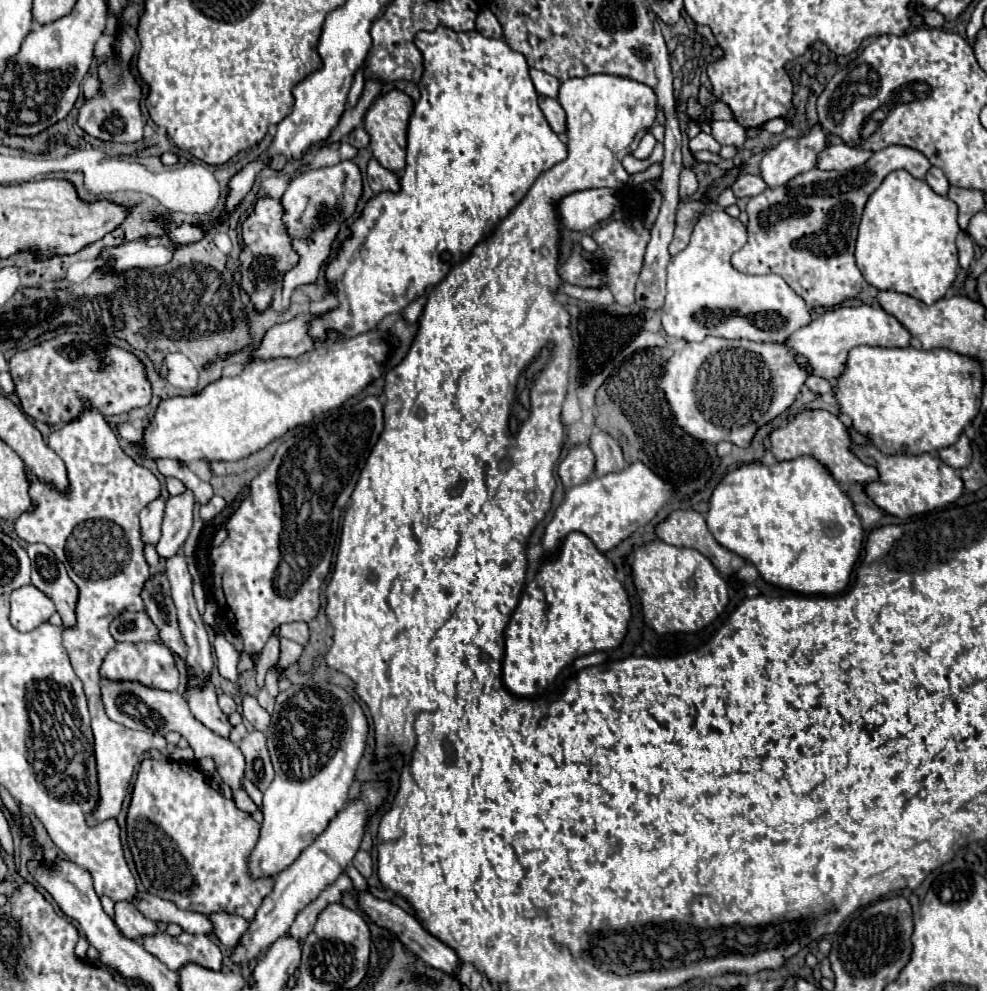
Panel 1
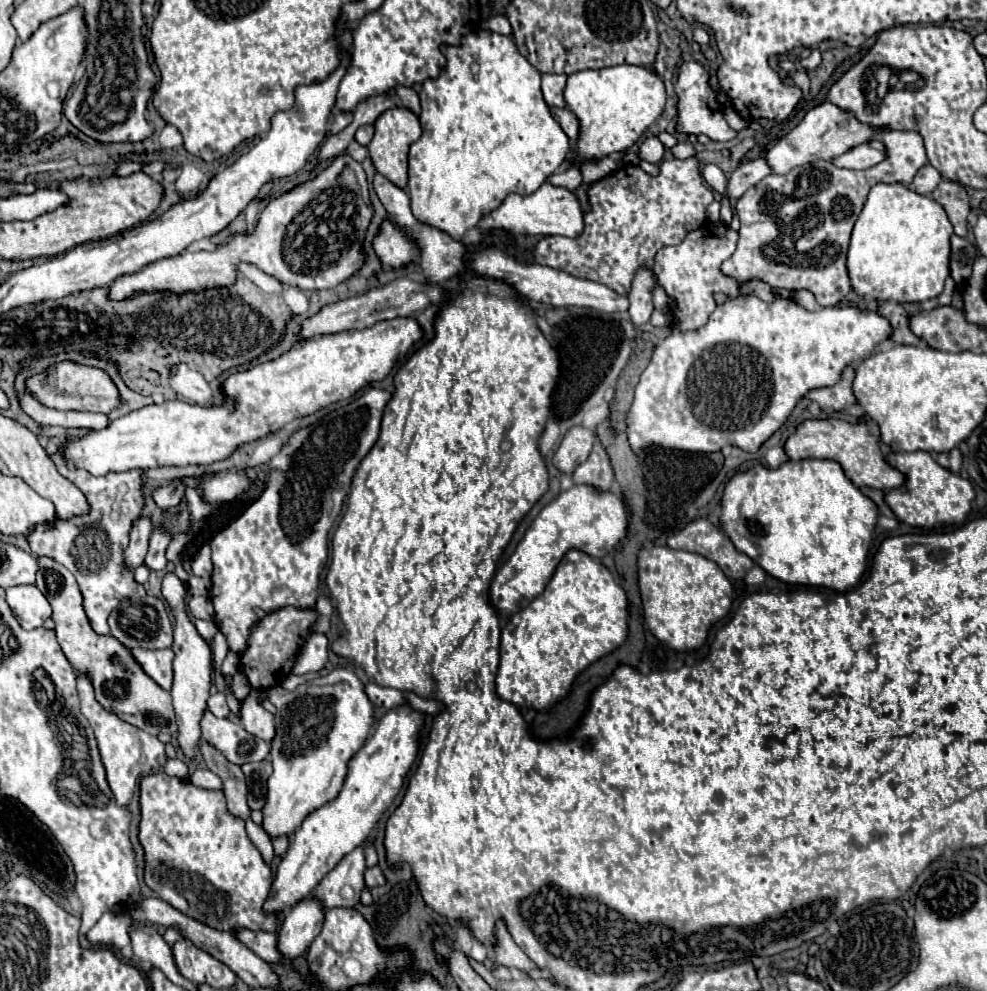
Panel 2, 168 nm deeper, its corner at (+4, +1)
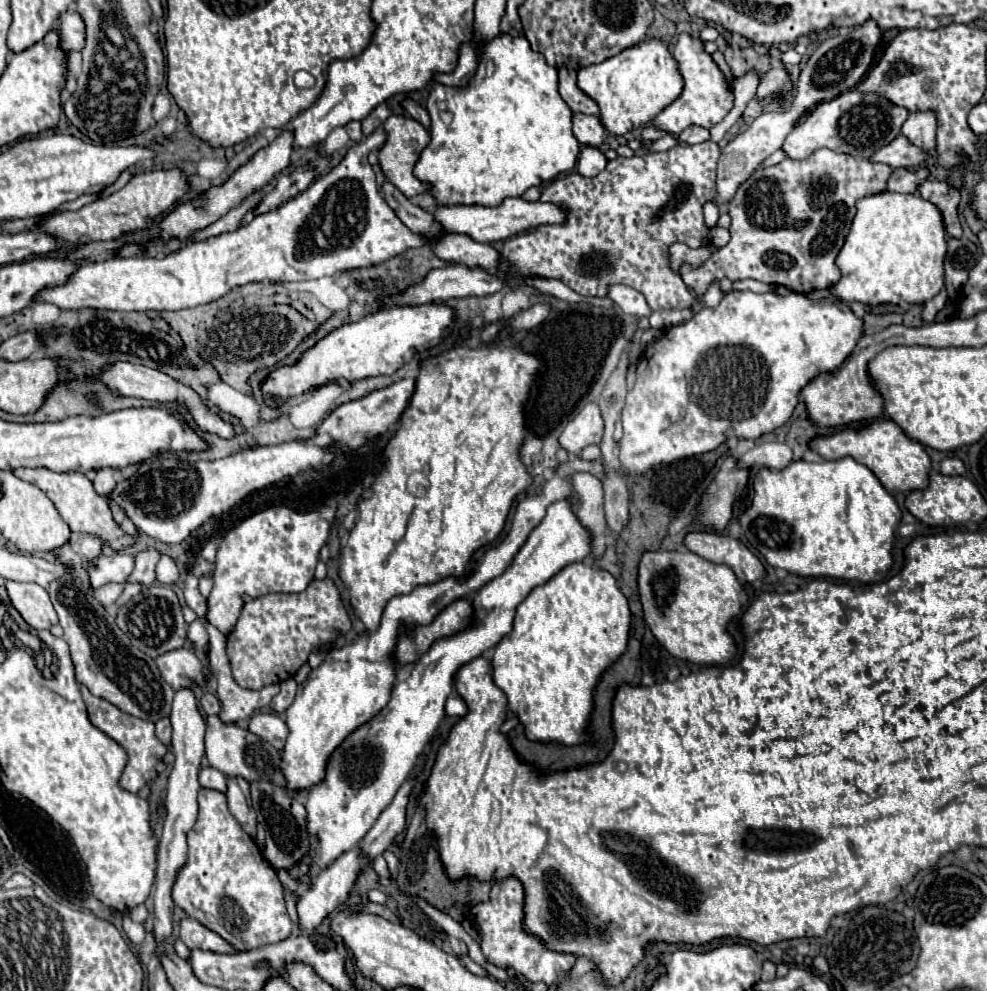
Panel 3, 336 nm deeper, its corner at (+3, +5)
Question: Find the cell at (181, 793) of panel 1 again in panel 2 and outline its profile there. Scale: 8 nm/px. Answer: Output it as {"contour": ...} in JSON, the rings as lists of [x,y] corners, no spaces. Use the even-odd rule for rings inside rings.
{"contour":[[[153,773],[141,779],[141,823],[139,839],[145,849],[145,883],[177,911],[219,931],[271,931],[279,929],[279,917],[265,913],[263,903],[269,897],[273,873],[261,859],[245,833],[245,821],[235,819],[225,805],[223,791],[209,791],[191,785],[185,779]]]}

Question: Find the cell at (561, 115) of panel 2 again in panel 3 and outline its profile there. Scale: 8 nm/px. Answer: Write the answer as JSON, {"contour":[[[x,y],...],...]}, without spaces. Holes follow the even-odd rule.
{"contour":[[[574,113],[572,115],[572,131],[582,145],[590,145],[590,147],[598,147],[606,137],[606,129],[602,127],[600,119],[594,115]]]}

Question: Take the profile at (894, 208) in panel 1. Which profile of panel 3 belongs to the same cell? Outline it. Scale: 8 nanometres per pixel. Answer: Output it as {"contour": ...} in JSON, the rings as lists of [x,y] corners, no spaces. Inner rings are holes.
{"contour":[[[882,191],[876,195],[862,197],[856,203],[858,211],[852,221],[850,233],[844,241],[844,247],[838,253],[836,265],[842,271],[842,279],[830,289],[842,301],[858,301],[864,305],[878,305],[878,303],[926,303],[928,299],[936,297],[944,287],[944,257],[946,257],[946,231],[944,219],[940,219],[940,209],[920,195],[908,193],[892,193]]]}

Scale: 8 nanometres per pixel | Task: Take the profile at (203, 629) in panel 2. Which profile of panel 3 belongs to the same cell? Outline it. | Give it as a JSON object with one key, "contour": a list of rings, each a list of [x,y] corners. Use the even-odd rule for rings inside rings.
{"contour":[[[206,617],[204,619],[196,619],[194,623],[188,625],[188,639],[192,641],[192,647],[196,649],[196,653],[202,653],[208,647],[208,631],[206,631]]]}

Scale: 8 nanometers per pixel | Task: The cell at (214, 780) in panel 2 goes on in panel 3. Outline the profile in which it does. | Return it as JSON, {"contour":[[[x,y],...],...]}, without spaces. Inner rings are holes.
{"contour":[[[204,767],[198,775],[198,781],[206,789],[216,789],[216,791],[222,791],[222,793],[226,791],[226,777],[224,777],[224,773],[216,771],[214,767]]]}

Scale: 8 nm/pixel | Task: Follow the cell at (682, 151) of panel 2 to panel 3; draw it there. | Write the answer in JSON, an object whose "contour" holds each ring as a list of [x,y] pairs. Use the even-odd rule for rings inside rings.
{"contour":[[[666,135],[666,137],[658,139],[658,141],[654,141],[654,143],[650,145],[650,151],[668,151],[668,149],[672,149],[672,147],[676,147],[676,145],[678,145],[678,139],[672,137],[672,135]]]}

